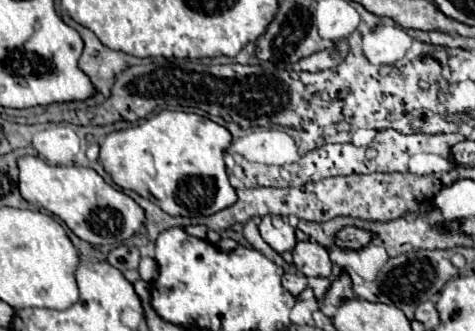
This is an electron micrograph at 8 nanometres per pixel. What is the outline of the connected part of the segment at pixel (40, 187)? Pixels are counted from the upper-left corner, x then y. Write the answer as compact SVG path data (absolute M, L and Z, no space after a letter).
M21 156L17 166L21 196L29 204L37 202L41 208L61 218L81 240L93 246L113 246L139 232L143 224L143 208L125 192L109 186L93 168L74 164L53 166L35 156Z

